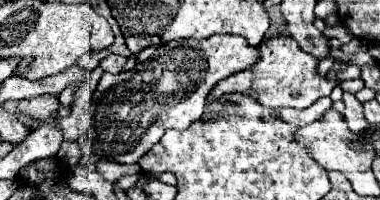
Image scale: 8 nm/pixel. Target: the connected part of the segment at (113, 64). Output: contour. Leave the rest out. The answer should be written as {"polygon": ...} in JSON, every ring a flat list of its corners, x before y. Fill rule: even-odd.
{"polygon":[[106,56,102,62,100,62,100,68,104,68,104,72,120,72,120,68,126,64,126,58,122,56]]}

